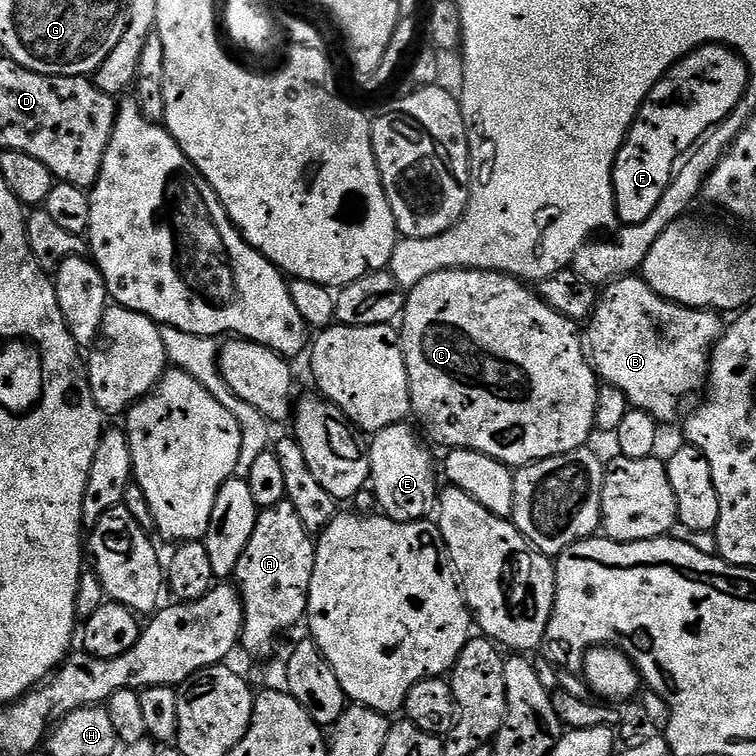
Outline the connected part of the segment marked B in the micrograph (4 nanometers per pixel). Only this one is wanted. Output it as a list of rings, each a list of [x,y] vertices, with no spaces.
[[[628,274],[611,282],[613,284],[605,292],[603,289],[599,293],[596,313],[586,324],[586,351],[590,363],[603,383],[612,384],[626,394],[635,411],[648,412],[657,422],[672,420],[680,400],[705,387],[712,350],[726,327],[725,321],[720,321],[723,319],[715,311],[687,308],[662,298],[645,280],[635,275]]]

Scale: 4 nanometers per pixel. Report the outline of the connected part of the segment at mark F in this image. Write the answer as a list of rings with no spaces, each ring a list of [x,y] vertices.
[[[708,49],[696,53],[696,56],[692,56],[690,60],[685,60],[680,68],[676,68],[672,76],[667,77],[667,80],[656,88],[648,101],[647,108],[644,108],[643,115],[639,115],[639,124],[632,134],[631,144],[625,148],[623,156],[620,156],[619,168],[616,172],[616,185],[619,188],[617,203],[620,205],[620,213],[624,220],[643,220],[652,211],[653,205],[657,204],[667,185],[669,168],[677,153],[680,153],[680,149],[694,144],[712,121],[719,122],[719,118],[736,103],[737,96],[744,92],[743,87],[744,69],[740,67],[739,61],[734,60],[728,52]]]

